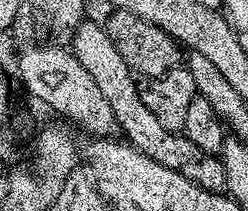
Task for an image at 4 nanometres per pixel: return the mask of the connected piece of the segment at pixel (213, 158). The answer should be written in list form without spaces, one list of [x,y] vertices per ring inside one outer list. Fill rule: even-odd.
[[[90,20],[80,22],[71,35],[69,49],[77,56],[77,60],[81,60],[85,72],[93,76],[97,88],[105,92],[105,100],[109,100],[109,108],[113,108],[116,123],[127,133],[124,134],[126,141],[136,146],[141,153],[149,155],[155,162],[181,172],[181,176],[193,180],[201,188],[214,194],[222,194],[226,191],[227,177],[222,157],[197,148],[197,144],[190,142],[182,132],[166,130],[161,120],[157,120],[157,116],[153,116],[153,112],[145,108],[139,95],[140,83],[136,75],[129,68],[129,64],[125,64],[121,52],[117,52],[113,40],[109,40],[106,29],[100,23],[98,26]]]

